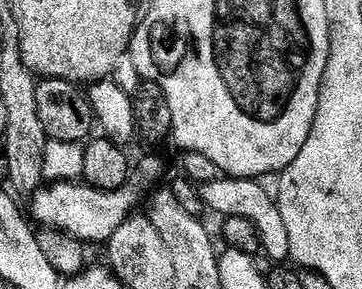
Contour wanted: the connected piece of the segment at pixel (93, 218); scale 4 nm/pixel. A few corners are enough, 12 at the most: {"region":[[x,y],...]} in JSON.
{"region":[[80,182],[34,192],[41,227],[106,244],[137,209],[127,184],[106,192]]}

